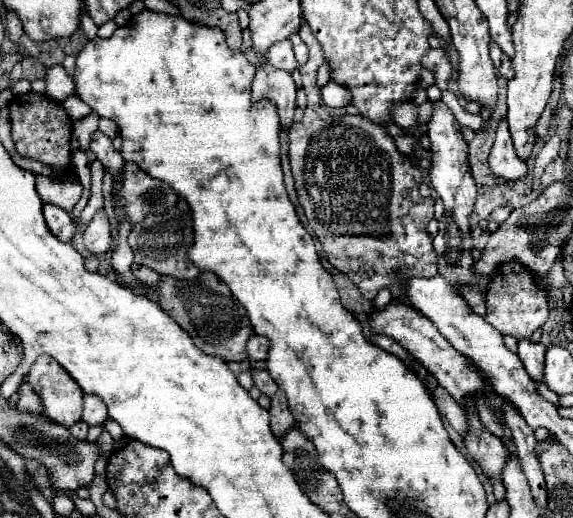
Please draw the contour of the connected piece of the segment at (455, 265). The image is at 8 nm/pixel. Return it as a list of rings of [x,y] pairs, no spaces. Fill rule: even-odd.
[[[437,86],[427,88],[427,100],[433,104],[431,120],[427,122],[427,136],[431,140],[431,170],[429,180],[433,190],[439,194],[439,198],[445,204],[445,214],[439,220],[439,232],[433,238],[433,246],[439,258],[439,274],[445,274],[447,282],[465,282],[471,286],[479,286],[485,290],[487,278],[473,278],[473,238],[469,232],[469,214],[473,212],[473,204],[477,198],[477,186],[469,172],[467,162],[467,142],[461,136],[461,126],[455,120],[453,112],[447,108],[447,104],[441,98],[441,90]]]

